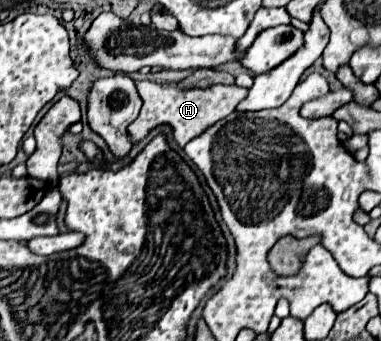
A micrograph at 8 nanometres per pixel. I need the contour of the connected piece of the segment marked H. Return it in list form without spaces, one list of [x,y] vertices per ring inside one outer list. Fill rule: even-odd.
[[[143,80],[143,82],[137,82],[137,90],[143,98],[143,108],[141,108],[139,118],[135,122],[131,122],[131,126],[129,126],[131,142],[133,144],[139,142],[157,124],[169,124],[173,128],[175,140],[181,148],[191,138],[199,136],[207,126],[211,126],[217,120],[231,114],[237,108],[237,104],[247,96],[247,88],[241,88],[241,86],[235,86],[235,84],[215,84],[215,86],[209,86],[209,88],[179,90],[177,86],[161,86],[161,84]]]

